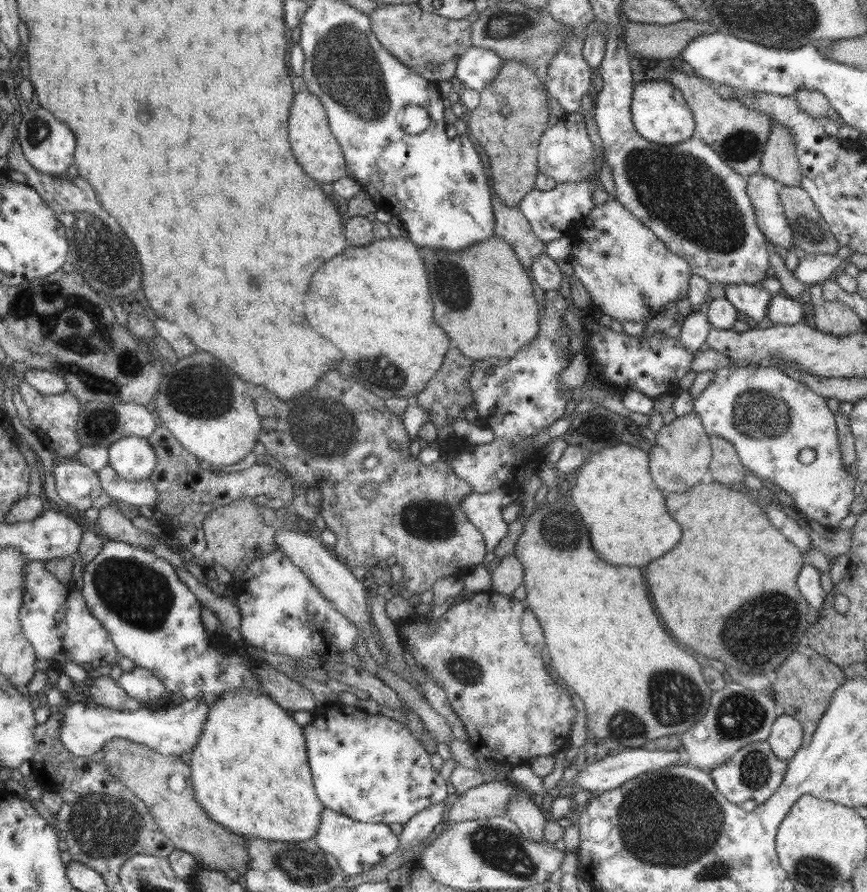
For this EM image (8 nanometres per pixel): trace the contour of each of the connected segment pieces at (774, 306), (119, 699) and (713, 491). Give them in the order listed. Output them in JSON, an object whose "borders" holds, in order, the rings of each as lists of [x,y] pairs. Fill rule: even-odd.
{"borders":[[[[781,293],[773,295],[768,305],[767,317],[774,325],[793,325],[808,321],[806,303]]],[[[109,676],[93,679],[89,686],[89,699],[112,710],[135,711],[144,707],[142,702],[126,694]]],[[[718,481],[712,483],[698,483],[686,492],[674,493],[665,492],[666,508],[668,514],[682,526],[682,540],[674,546],[674,550],[670,550],[668,554],[664,554],[662,558],[650,562],[650,566],[646,566],[646,582],[650,588],[650,596],[654,600],[656,610],[660,612],[666,628],[670,630],[670,634],[682,642],[688,644],[692,648],[698,648],[696,652],[706,656],[706,658],[716,658],[722,660],[724,664],[740,670],[740,672],[750,672],[750,674],[768,674],[774,672],[778,667],[786,662],[792,654],[799,648],[799,639],[809,629],[808,617],[812,613],[812,608],[802,598],[802,594],[798,592],[796,586],[796,576],[799,575],[802,565],[806,562],[804,554],[798,550],[798,547],[788,540],[773,524],[767,519],[763,508],[754,501],[748,494],[734,490],[732,486],[723,485]]]]}

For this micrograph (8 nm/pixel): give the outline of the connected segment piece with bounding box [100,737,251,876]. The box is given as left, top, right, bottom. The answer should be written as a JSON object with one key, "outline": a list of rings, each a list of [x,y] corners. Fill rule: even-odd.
{"outline":[[[113,738],[101,749],[104,766],[148,808],[158,828],[178,850],[192,853],[201,867],[228,872],[237,870],[243,876],[251,861],[245,837],[230,832],[214,822],[195,799],[191,769],[180,757],[154,753],[150,746],[142,746],[125,738]]]}

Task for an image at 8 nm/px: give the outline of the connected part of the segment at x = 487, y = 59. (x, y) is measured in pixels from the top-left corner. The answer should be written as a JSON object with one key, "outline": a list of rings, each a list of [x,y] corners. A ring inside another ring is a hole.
{"outline":[[[470,47],[458,59],[455,78],[459,87],[481,91],[485,89],[499,73],[503,58],[493,50]]]}

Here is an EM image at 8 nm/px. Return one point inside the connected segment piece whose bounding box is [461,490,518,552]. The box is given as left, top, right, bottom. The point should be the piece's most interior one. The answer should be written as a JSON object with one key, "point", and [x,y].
{"point":[484,511]}

